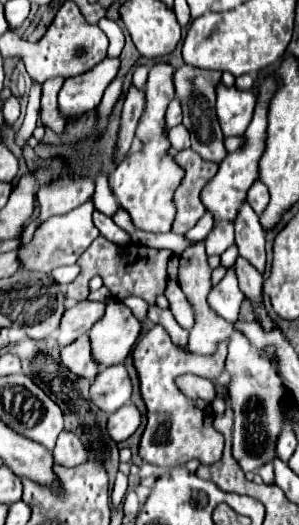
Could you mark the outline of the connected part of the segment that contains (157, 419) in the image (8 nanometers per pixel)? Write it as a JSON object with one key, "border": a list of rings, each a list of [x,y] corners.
{"border":[[[154,325],[134,347],[132,351],[134,367],[140,381],[140,395],[146,405],[146,427],[140,439],[138,455],[158,467],[178,467],[186,465],[190,459],[198,459],[202,465],[212,465],[222,457],[224,439],[218,431],[212,427],[214,411],[210,403],[202,399],[188,399],[184,397],[178,387],[174,385],[174,379],[184,373],[202,375],[210,381],[216,381],[224,369],[226,359],[226,343],[216,351],[216,355],[204,357],[194,353],[182,353],[182,349],[174,347],[170,337],[166,335],[166,329],[162,325]]]}

